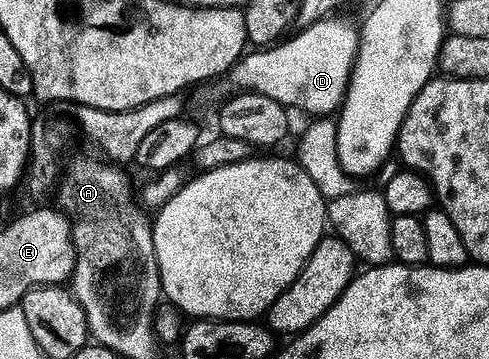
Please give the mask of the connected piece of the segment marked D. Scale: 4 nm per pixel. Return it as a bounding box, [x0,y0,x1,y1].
[231,17,361,118]

